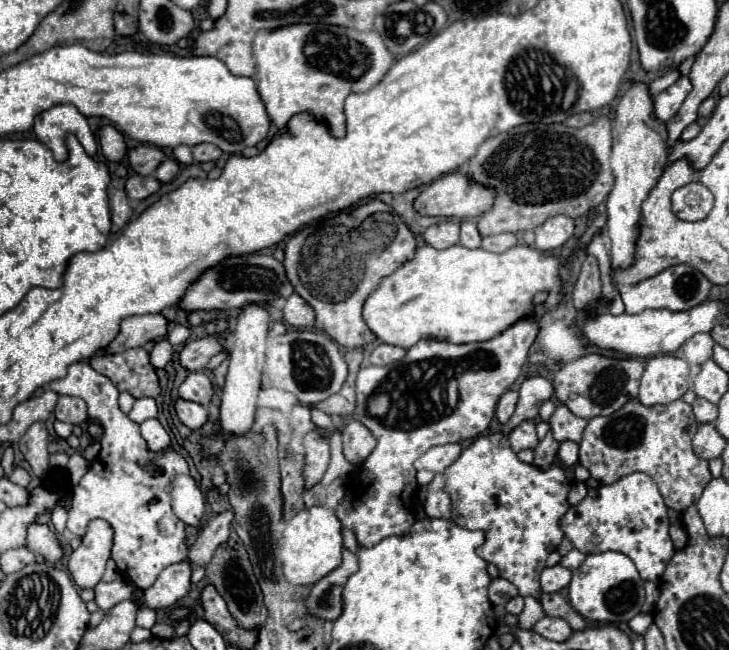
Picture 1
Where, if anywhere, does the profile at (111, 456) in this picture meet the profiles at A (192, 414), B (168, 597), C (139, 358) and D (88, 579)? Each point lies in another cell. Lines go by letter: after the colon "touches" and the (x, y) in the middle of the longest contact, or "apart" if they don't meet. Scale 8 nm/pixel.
A: apart
B: touches (161, 572)
C: touches (104, 375)
D: touches (109, 524)

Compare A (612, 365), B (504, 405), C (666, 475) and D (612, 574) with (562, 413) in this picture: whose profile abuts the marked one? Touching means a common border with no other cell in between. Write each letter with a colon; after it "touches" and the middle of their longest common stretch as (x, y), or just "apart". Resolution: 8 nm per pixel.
A: touches (571, 411)
B: apart
C: touches (583, 431)
D: apart

